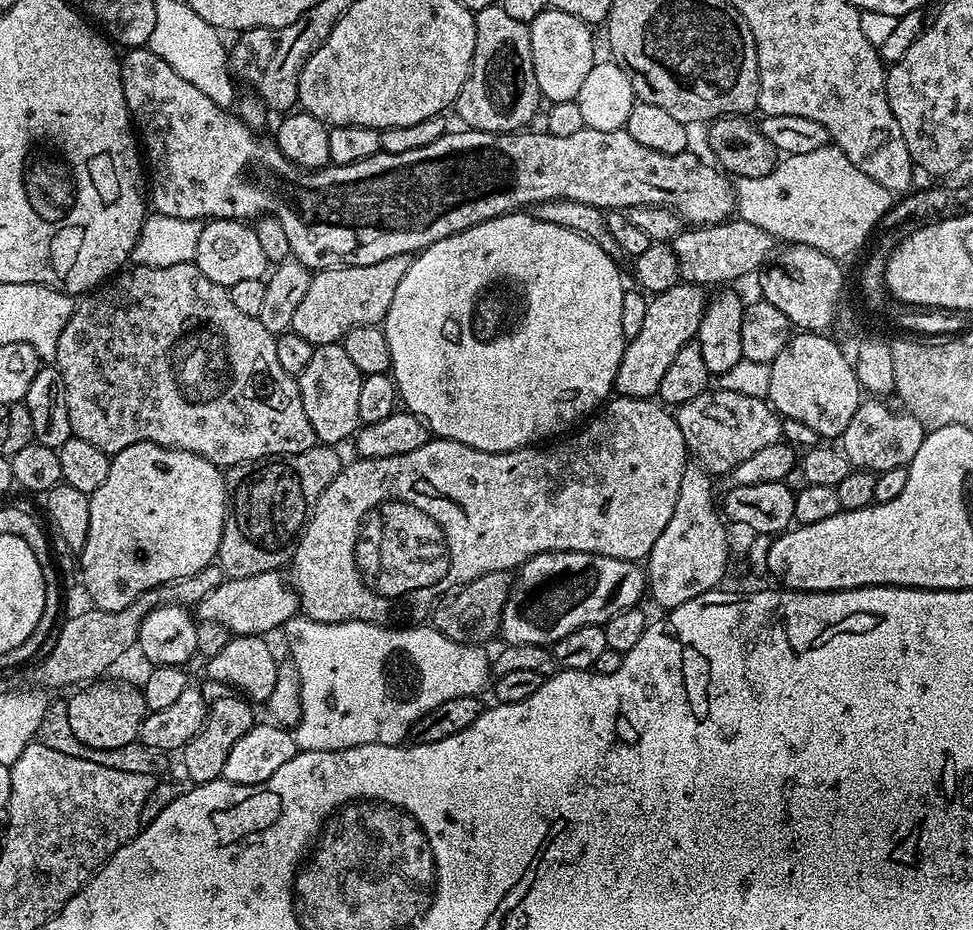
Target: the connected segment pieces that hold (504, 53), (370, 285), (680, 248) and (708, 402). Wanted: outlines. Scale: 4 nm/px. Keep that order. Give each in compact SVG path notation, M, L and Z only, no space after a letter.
M498 2L479 9L475 13L476 37L474 38L474 58L468 71L466 82L458 94L454 112L460 115L465 129L474 132L519 132L527 129L528 124L536 116L542 105L542 97L538 90L538 78L534 78L534 62L530 54L530 34L528 25L518 22L518 18L510 18L506 10Z
M411 255L382 258L374 266L337 266L321 268L315 273L294 314L291 331L297 332L312 345L335 344L354 326L380 324L394 302L394 290L398 282L406 278L406 270L412 265Z
M729 218L721 224L685 227L670 243L674 258L678 258L681 281L701 286L728 286L731 280L740 280L751 272L759 273L769 263L774 252L773 236L766 234L762 226L753 226L751 222L739 218Z
M720 388L704 392L688 404L679 405L678 412L676 421L689 453L700 462L713 459L710 468L716 474L720 471L731 473L738 462L746 462L750 454L755 454L765 446L779 444L782 440L782 417L767 399L747 397L746 394Z

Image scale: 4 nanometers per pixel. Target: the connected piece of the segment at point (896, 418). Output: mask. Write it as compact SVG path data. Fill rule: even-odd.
M876 398L865 399L854 410L854 418L850 418L850 426L846 426L843 436L839 437L839 447L852 463L853 468L865 468L867 472L881 473L886 470L903 468L918 454L918 446L922 446L926 429L918 418L914 418L907 410L895 412L887 408L887 403Z

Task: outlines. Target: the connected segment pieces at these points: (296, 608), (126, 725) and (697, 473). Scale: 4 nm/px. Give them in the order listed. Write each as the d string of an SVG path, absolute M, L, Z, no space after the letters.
M279 571L254 574L250 578L225 578L206 598L202 598L194 606L194 612L201 621L217 624L230 630L233 636L261 636L275 630L283 629L284 623L300 612L300 601L287 579L280 577Z
M101 678L77 687L72 694L66 703L70 730L74 730L74 738L78 738L78 742L98 750L114 750L118 746L137 743L140 727L149 713L148 703L139 687Z
M689 462L684 467L674 514L670 514L666 530L662 530L646 558L650 598L652 596L663 611L677 608L682 602L690 602L690 598L698 598L723 585L720 583L728 568L728 532L724 529L725 521L718 511L717 501L716 504L713 501L712 479L713 473L703 463Z

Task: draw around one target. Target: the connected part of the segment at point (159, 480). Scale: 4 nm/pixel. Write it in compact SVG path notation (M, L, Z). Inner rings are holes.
M138 442L126 446L126 450L115 453L110 459L110 470L102 481L102 486L94 490L88 497L90 502L90 530L86 534L86 542L79 549L80 576L84 579L84 588L88 591L91 603L107 612L122 610L122 606L130 606L138 594L146 594L146 590L154 590L166 582L174 582L178 578L186 578L190 574L198 574L207 564L216 560L216 551L222 542L224 515L228 512L228 495L224 489L224 472L198 454L190 454L177 448L163 448L150 442Z

